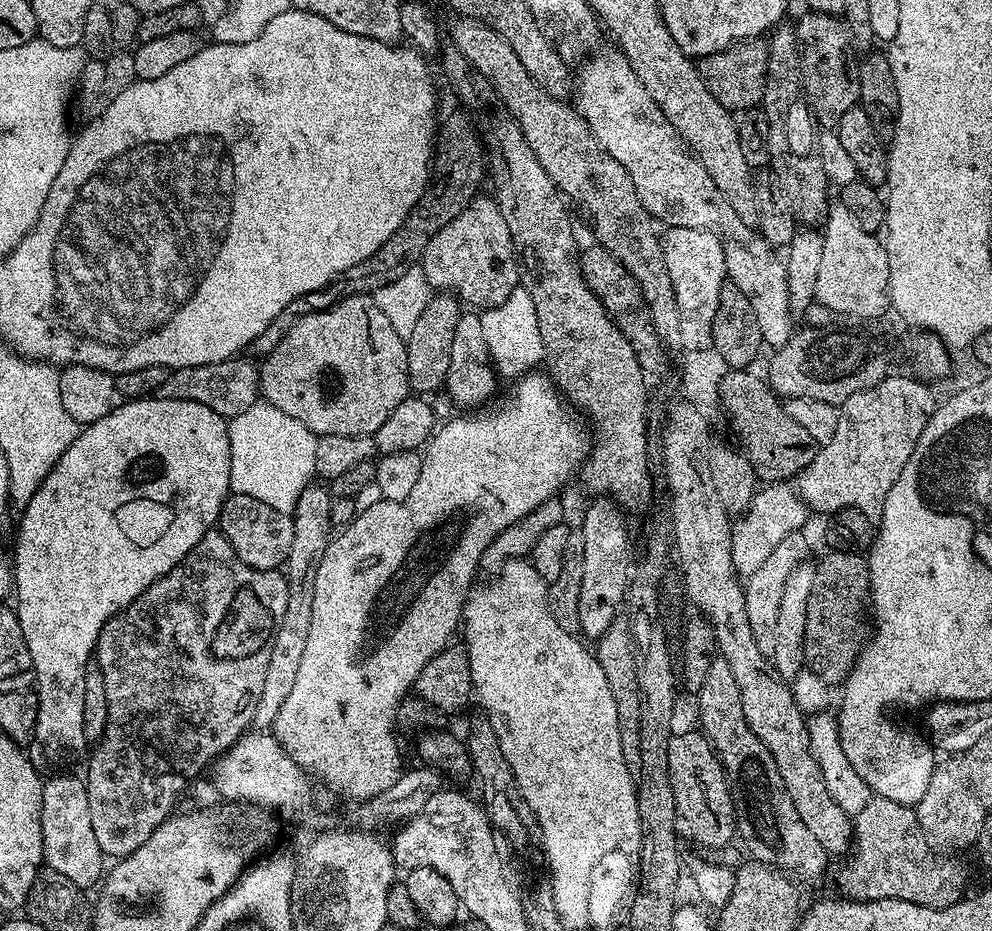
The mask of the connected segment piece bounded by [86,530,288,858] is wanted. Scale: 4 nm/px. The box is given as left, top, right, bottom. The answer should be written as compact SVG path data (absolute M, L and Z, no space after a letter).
M218 530L207 532L194 546L190 554L170 574L158 578L137 600L130 602L102 630L96 643L94 662L102 670L102 678L106 682L106 703L110 706L108 715L108 731L104 739L95 745L88 764L88 801L90 802L90 826L94 826L94 838L104 852L105 857L119 858L129 856L164 820L168 819L176 799L188 788L188 780L192 780L204 767L224 755L232 748L241 736L253 727L256 719L256 707L262 698L262 685L266 682L266 666L270 666L270 650L274 642L274 634L278 634L278 626L282 622L282 614L286 614L286 598L288 597L288 577L283 571L263 572L257 568L246 566L242 558L234 554L228 539Z

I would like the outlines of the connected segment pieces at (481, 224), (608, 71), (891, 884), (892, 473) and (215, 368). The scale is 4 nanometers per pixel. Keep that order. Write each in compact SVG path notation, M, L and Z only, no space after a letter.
M484 194L477 195L454 222L442 226L442 230L430 238L430 246L426 246L418 266L426 274L429 289L451 294L476 310L506 302L522 280L522 268L510 230L506 230L506 218L502 218L495 199L488 197L487 200Z
M615 46L609 48L601 47L599 50L593 51L579 65L578 71L578 96L580 92L580 104L578 103L578 111L583 116L584 121L590 126L590 130L594 134L594 138L598 138L598 142L606 150L606 154L610 154L610 158L614 158L614 162L618 162L618 166L622 166L622 170L626 170L626 174L630 174L630 178L634 182L634 190L638 194L638 198L642 202L642 206L646 206L646 210L652 215L652 219L668 228L689 228L690 230L706 230L710 234L714 234L714 238L718 238L718 242L722 246L722 258L724 259L724 271L727 279L734 282L734 286L738 286L738 290L742 290L742 294L746 294L746 298L750 298L750 306L754 306L754 314L758 317L758 330L762 330L762 338L764 344L769 349L775 350L782 347L792 336L794 325L794 313L790 306L790 298L788 297L788 270L783 259L776 257L777 249L764 241L763 235L753 225L742 222L742 218L738 218L738 214L734 214L734 206L730 206L730 202L726 202L726 198L722 198L722 194L718 191L718 186L714 186L714 182L710 179L710 174L706 174L706 166L702 166L699 158L688 149L687 142L678 134L678 130L674 130L674 126L666 118L666 114L662 114L662 110L650 98L650 94L646 90L646 86L642 86L642 82L638 78L638 74L634 74L634 70L630 66L630 62L624 57L623 52Z
M869 795L866 806L854 816L848 861L840 868L841 893L850 900L898 898L927 908L954 906L965 895L968 872L959 855L935 850L940 851L922 830L915 807Z
M889 374L882 382L866 390L858 390L858 394L850 394L850 398L839 405L840 417L838 430L834 430L834 438L830 438L830 442L817 451L798 477L800 497L813 513L831 514L843 508L857 508L874 522L884 517L886 494L890 494L890 486L898 482L902 466L910 462L910 454L914 454L914 446L918 446L922 430L926 430L932 413L938 407L938 400L932 397L931 390L927 388L929 385L923 379L912 376Z
M233 358L206 366L174 368L169 371L166 382L162 382L158 396L162 400L202 402L202 406L210 406L214 414L231 418L242 414L242 410L250 410L250 406L261 399L260 370L257 361L252 358Z

